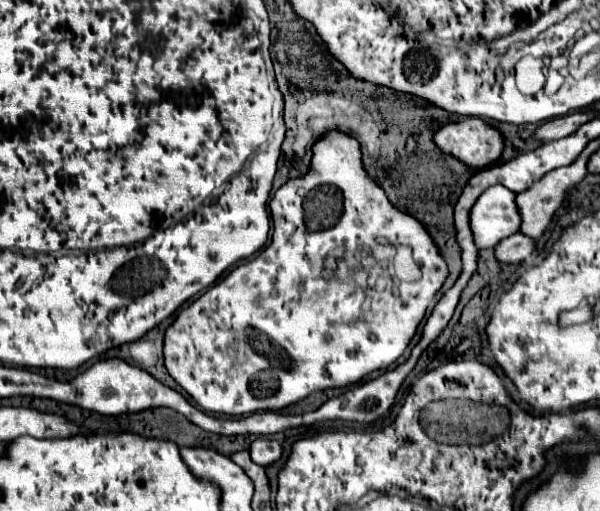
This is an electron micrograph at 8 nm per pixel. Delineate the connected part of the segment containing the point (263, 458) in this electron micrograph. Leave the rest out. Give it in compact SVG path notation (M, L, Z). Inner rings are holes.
M255 439L249 447L249 453L257 465L269 465L281 457L281 445L277 441Z

